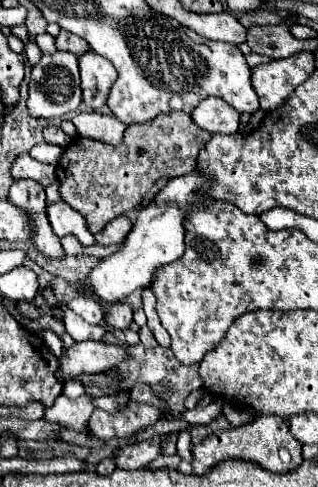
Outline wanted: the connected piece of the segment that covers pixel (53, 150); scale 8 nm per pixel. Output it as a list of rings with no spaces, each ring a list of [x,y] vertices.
[[[42,142],[34,146],[29,154],[39,162],[57,165],[63,150],[57,145]]]

